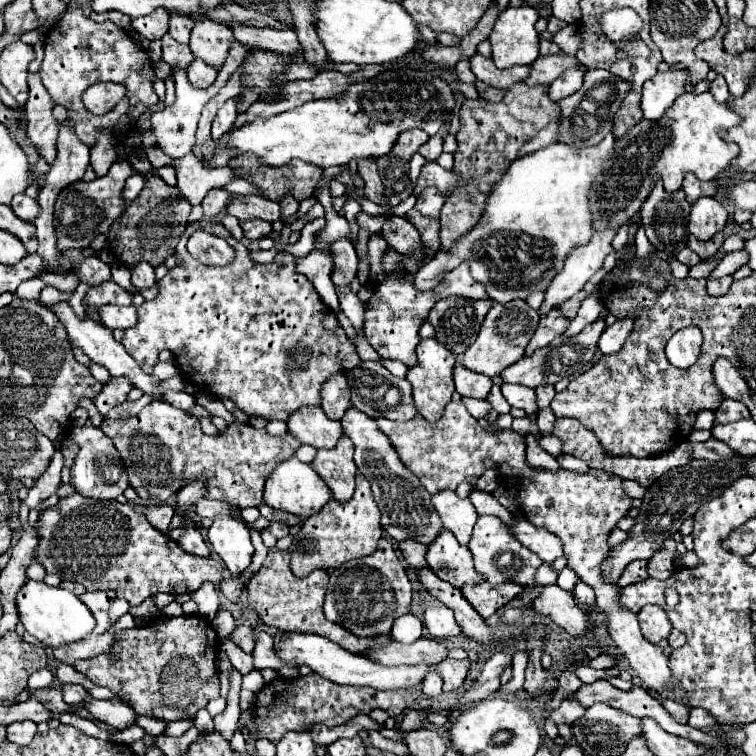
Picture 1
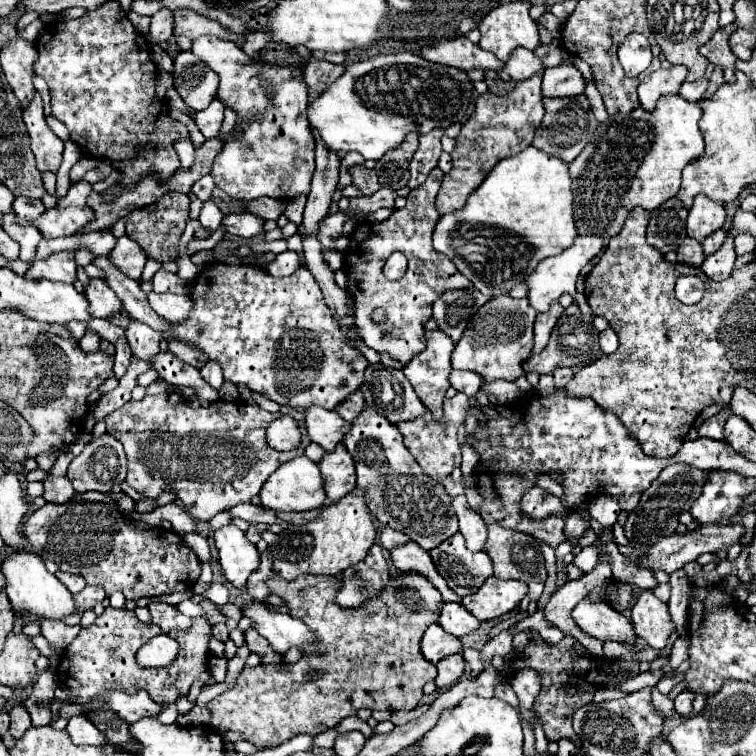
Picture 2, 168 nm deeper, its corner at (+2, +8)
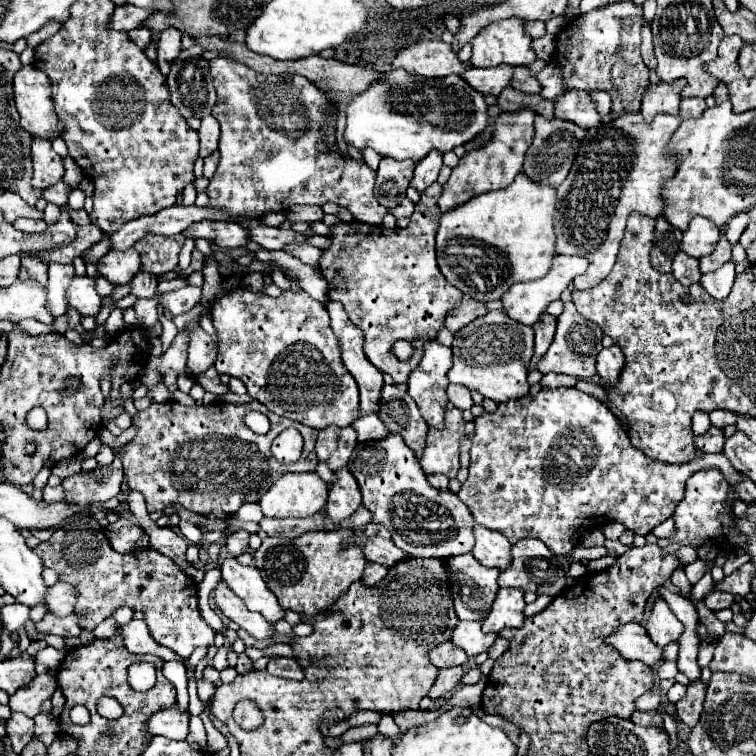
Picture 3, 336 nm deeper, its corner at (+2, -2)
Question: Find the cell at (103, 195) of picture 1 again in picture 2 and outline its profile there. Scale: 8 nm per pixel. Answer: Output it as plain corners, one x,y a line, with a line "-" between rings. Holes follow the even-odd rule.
85,180
71,184
67,196
63,196
53,210
45,210
37,220
29,223
17,218
17,223
22,226
31,224
39,228
45,238
73,236
95,218
93,208
87,206
87,196
91,194
91,188
93,184

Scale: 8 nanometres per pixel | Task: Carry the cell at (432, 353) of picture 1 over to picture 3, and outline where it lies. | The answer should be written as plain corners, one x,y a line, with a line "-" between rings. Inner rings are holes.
437,340
425,342
425,354
419,366
411,372
407,382
407,392
419,406
421,416
429,428
443,426
443,412
447,406
447,372
451,370
451,348
439,344

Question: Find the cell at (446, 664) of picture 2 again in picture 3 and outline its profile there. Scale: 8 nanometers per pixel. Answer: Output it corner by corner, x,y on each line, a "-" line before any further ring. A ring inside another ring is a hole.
461,666
439,670
437,680
435,680
435,684
433,684
433,688
429,690
427,696
429,696
431,700
437,700
437,698
449,694
449,692
461,682
461,676
463,676
463,668
461,668

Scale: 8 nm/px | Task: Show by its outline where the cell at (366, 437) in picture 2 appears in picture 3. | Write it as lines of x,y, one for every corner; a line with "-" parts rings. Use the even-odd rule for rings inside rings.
399,434
359,444
353,450
347,468
361,486
363,506
369,508
373,516
371,522
383,524
391,530
393,544
409,556
451,558
473,550
475,520
471,510
451,490
437,490
427,482
413,450
405,446

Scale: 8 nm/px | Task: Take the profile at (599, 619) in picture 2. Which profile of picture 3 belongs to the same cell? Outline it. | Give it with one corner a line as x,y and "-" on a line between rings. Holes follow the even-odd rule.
625,624
621,630
607,638
607,644
621,652
623,658
641,660
647,666
653,666
663,660
663,650
651,642
645,626
641,624

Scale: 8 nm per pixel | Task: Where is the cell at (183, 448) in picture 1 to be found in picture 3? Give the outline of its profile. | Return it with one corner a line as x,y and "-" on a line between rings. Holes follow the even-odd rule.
169,400
163,404
151,404
147,410
137,412
133,424
137,424
137,436
127,444
121,458
129,490
137,490
145,496
149,512
159,512
167,506
179,504
203,514
205,518
227,520
241,504
259,502
279,476
293,472
293,466
277,462
271,454
273,438
291,426
299,428
305,440
303,456
295,464
295,472
315,472
319,462
315,456
317,430
281,418
257,400
249,400
245,406
229,402
183,406
-
247,410
259,410
271,420
271,430
265,436
259,436
245,426
243,414

